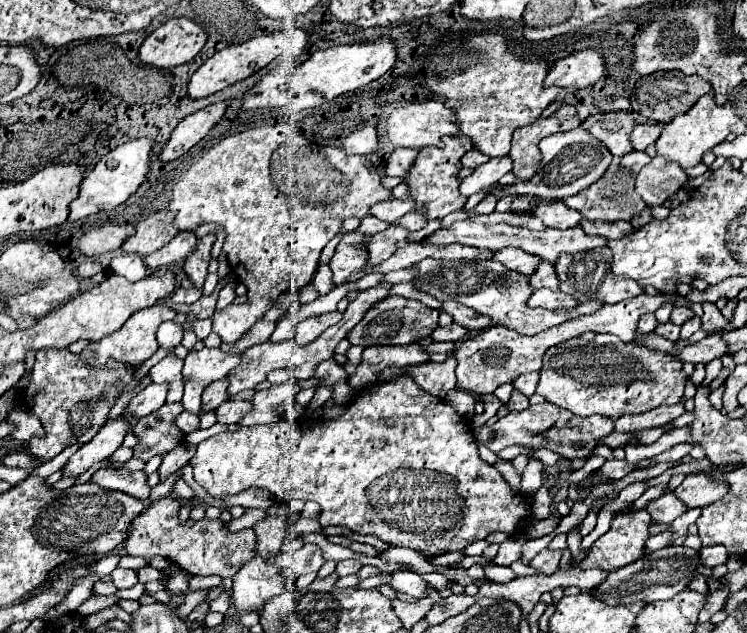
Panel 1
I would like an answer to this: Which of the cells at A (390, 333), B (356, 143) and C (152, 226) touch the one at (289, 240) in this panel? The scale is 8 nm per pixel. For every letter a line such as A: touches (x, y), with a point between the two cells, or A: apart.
A: apart
B: touches (354, 154)
C: touches (173, 220)

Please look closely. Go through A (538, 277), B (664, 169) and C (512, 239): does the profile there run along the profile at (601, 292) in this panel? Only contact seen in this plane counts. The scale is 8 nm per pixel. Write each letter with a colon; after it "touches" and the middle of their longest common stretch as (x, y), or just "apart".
A: touches (557, 275)
B: apart
C: touches (576, 254)

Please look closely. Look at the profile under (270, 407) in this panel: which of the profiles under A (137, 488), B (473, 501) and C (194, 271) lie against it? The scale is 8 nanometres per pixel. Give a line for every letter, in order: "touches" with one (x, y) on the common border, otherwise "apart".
A: apart
B: touches (258, 424)
C: apart

